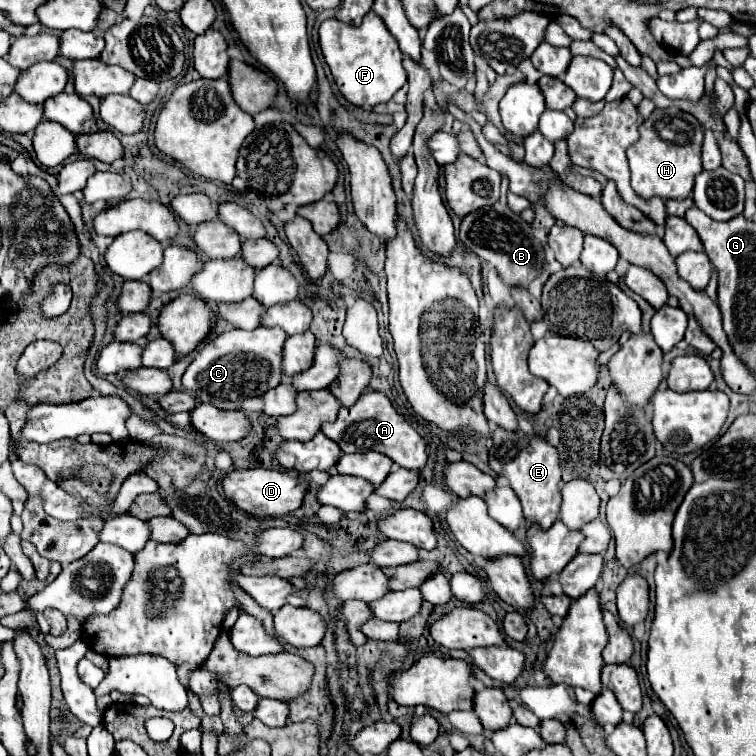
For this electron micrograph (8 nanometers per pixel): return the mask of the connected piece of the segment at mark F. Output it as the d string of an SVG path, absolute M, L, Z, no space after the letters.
M373 10L364 15L360 27L346 25L338 19L326 19L320 25L320 47L338 89L350 103L358 107L374 107L390 101L406 81L398 41L390 35L384 21Z

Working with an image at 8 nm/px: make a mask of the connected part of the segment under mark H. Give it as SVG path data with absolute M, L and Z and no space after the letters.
M654 115L646 119L640 127L640 139L628 149L630 173L632 173L632 189L644 197L662 197L662 199L686 199L694 187L694 177L702 171L702 141L704 133L702 127L696 125L696 133L684 143L676 145L672 141L664 141L658 131L654 129Z

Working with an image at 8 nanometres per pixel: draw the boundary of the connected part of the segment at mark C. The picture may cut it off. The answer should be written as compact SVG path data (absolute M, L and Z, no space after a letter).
M258 327L254 331L244 331L244 329L224 331L216 339L210 339L202 345L196 359L186 369L182 383L188 391L192 391L198 397L200 403L210 403L220 409L240 409L244 399L258 397L258 387L260 387L260 395L264 395L266 415L272 417L292 415L296 411L298 393L292 391L290 383L280 383L284 341L286 341L286 333L280 327L276 329Z

